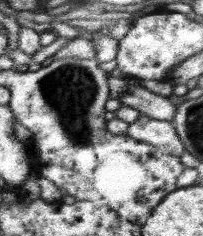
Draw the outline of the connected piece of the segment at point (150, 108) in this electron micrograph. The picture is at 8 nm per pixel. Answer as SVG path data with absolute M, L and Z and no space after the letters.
M140 84L127 85L124 95L118 99L121 100L121 104L135 108L143 115L168 121L173 120L179 104L176 99L155 94Z

